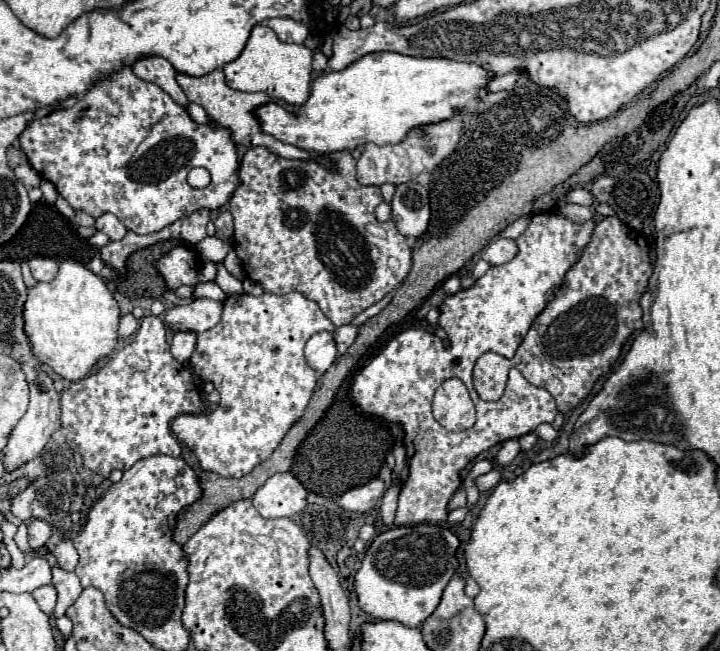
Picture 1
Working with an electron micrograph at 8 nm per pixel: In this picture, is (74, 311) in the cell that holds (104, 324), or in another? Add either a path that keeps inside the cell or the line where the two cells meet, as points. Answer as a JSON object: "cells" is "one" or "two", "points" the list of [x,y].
{"cells":"one","points":[[90,318]]}

